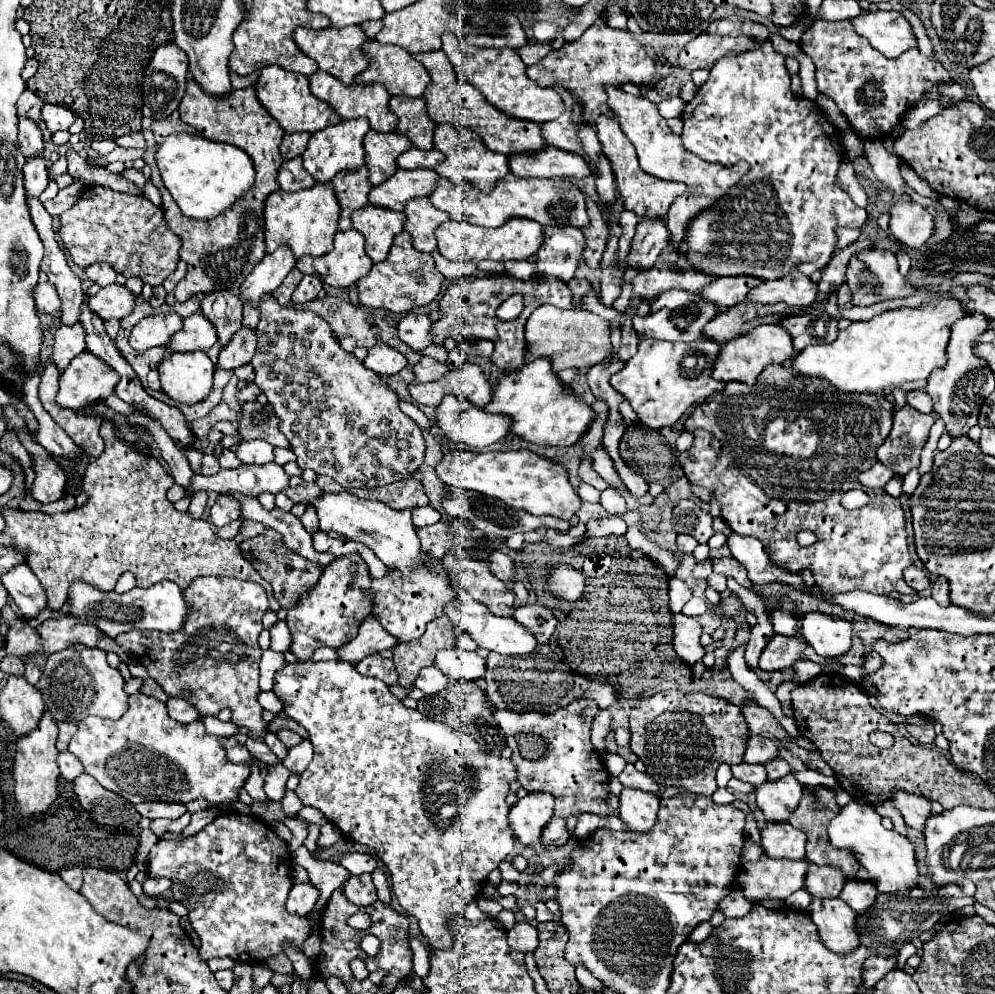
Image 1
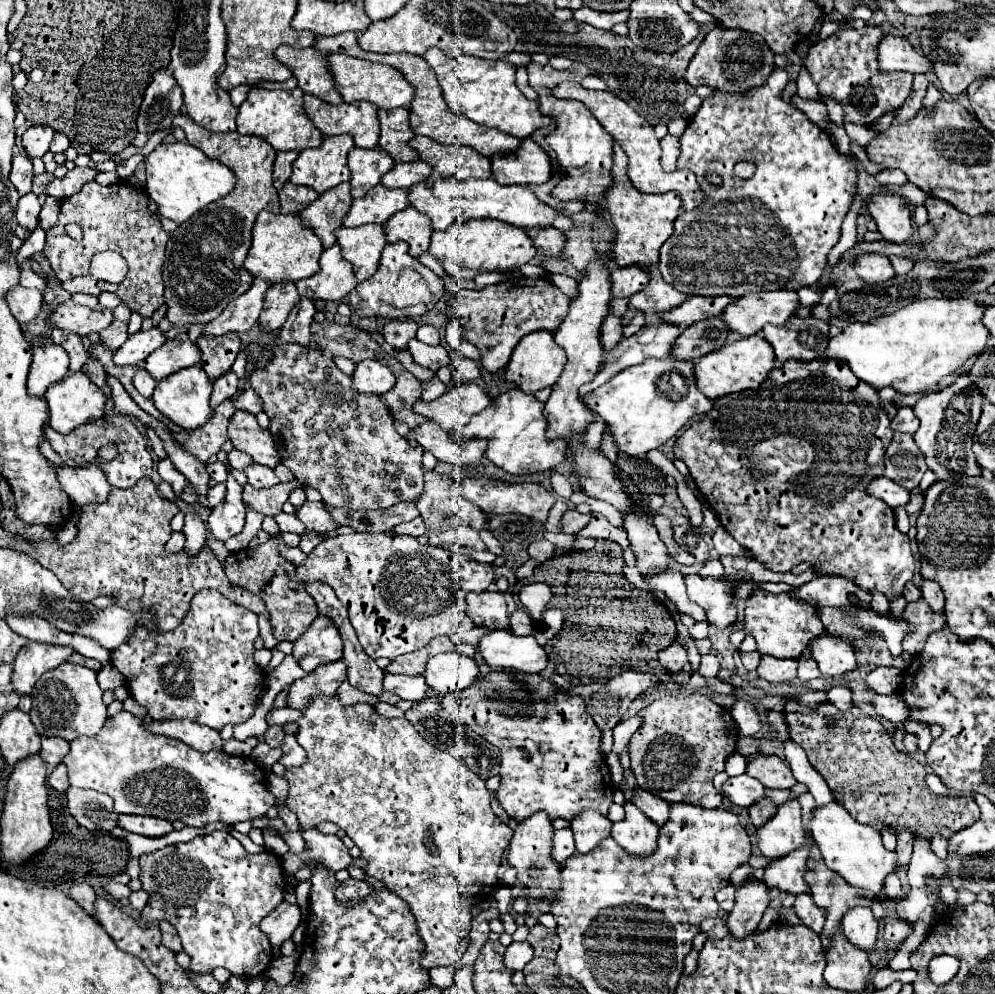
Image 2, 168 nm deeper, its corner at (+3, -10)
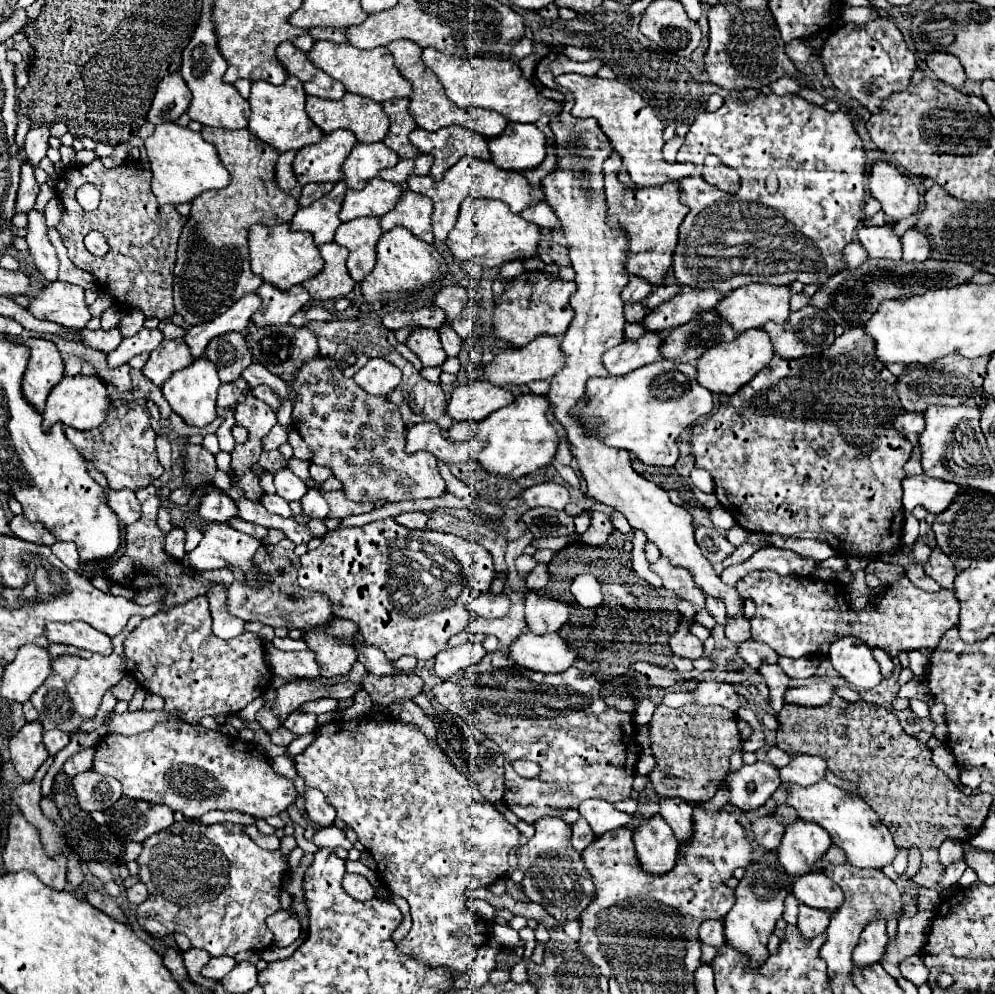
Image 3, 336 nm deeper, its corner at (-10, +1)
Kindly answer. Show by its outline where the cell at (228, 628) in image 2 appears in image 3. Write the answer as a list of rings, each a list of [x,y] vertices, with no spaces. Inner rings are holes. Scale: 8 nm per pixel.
[[[200,595],[180,607],[170,607],[168,611],[158,611],[146,617],[124,641],[126,671],[154,695],[164,699],[164,711],[180,713],[180,719],[196,725],[204,715],[234,715],[244,709],[250,701],[262,695],[272,671],[264,661],[264,643],[254,633],[242,633],[234,639],[218,639],[212,633],[212,617],[208,611],[206,595]]]

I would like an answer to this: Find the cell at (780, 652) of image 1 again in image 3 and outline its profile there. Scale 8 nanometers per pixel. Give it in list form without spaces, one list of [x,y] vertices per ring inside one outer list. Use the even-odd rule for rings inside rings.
[[[780,657],[778,665],[784,669],[784,673],[792,679],[808,679],[816,675],[816,669],[820,665],[818,657],[800,657],[800,659],[790,659],[790,657]]]

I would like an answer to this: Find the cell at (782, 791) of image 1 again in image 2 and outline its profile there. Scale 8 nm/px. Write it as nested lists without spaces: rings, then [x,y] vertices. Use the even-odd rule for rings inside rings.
[[[797,798],[783,802],[775,816],[757,828],[759,850],[767,860],[789,854],[805,842],[805,830],[801,826],[801,806]]]

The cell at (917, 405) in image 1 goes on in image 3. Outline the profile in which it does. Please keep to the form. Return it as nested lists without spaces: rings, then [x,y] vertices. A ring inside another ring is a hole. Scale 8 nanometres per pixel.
[[[902,413],[894,419],[892,425],[900,435],[914,439],[924,431],[924,417],[922,417],[922,413]]]

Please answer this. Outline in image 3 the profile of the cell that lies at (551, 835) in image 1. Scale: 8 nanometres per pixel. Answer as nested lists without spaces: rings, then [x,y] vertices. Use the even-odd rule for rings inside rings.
[[[578,819],[578,821],[572,825],[572,847],[574,847],[576,851],[584,851],[594,839],[596,839],[596,835],[592,833],[590,825],[588,825],[584,819]]]

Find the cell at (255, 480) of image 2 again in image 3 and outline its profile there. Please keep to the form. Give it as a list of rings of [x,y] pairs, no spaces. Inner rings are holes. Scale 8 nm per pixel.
[[[282,469],[274,473],[274,485],[276,485],[276,493],[286,501],[300,501],[308,491],[306,483],[298,479],[290,469]]]

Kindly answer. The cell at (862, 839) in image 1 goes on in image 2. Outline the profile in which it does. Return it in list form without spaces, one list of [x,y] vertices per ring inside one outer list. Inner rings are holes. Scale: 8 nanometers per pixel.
[[[831,802],[813,810],[811,836],[817,842],[829,870],[841,874],[851,886],[867,888],[877,898],[887,898],[883,884],[885,878],[897,870],[897,852],[891,852],[883,846],[879,830],[857,822],[841,804]]]

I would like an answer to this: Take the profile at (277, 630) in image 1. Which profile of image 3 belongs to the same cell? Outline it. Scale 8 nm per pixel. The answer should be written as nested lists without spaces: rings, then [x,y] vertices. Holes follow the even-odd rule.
[[[268,647],[266,655],[268,665],[272,669],[274,675],[280,675],[284,679],[288,677],[302,677],[302,679],[314,679],[320,675],[318,671],[318,663],[316,663],[316,655],[314,651],[306,649],[306,651],[294,651],[294,653],[284,653],[278,651],[276,647]]]

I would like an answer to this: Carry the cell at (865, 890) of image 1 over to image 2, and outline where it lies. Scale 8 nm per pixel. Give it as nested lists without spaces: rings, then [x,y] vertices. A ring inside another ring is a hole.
[[[851,908],[841,922],[841,928],[847,936],[849,942],[853,942],[855,946],[871,952],[877,940],[877,920],[871,912],[871,908]]]

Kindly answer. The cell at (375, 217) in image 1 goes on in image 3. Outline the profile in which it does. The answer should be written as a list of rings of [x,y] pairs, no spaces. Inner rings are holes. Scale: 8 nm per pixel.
[[[358,217],[336,229],[334,241],[350,251],[346,267],[356,283],[360,283],[376,263],[376,243],[382,235],[378,221],[380,217]]]

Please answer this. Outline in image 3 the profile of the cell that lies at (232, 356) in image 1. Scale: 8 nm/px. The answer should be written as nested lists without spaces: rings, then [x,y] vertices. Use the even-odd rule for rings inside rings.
[[[240,377],[238,381],[232,381],[232,383],[224,383],[220,389],[218,389],[218,409],[230,409],[238,403],[238,399],[244,395],[246,391],[246,381]]]

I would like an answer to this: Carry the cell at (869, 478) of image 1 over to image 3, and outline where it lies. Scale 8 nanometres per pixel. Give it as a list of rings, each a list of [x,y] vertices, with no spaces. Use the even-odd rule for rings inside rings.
[[[928,475],[908,477],[902,481],[904,485],[904,511],[910,513],[916,505],[922,505],[930,515],[938,515],[946,511],[956,495],[964,491],[954,483],[946,483],[940,479],[932,479]]]

